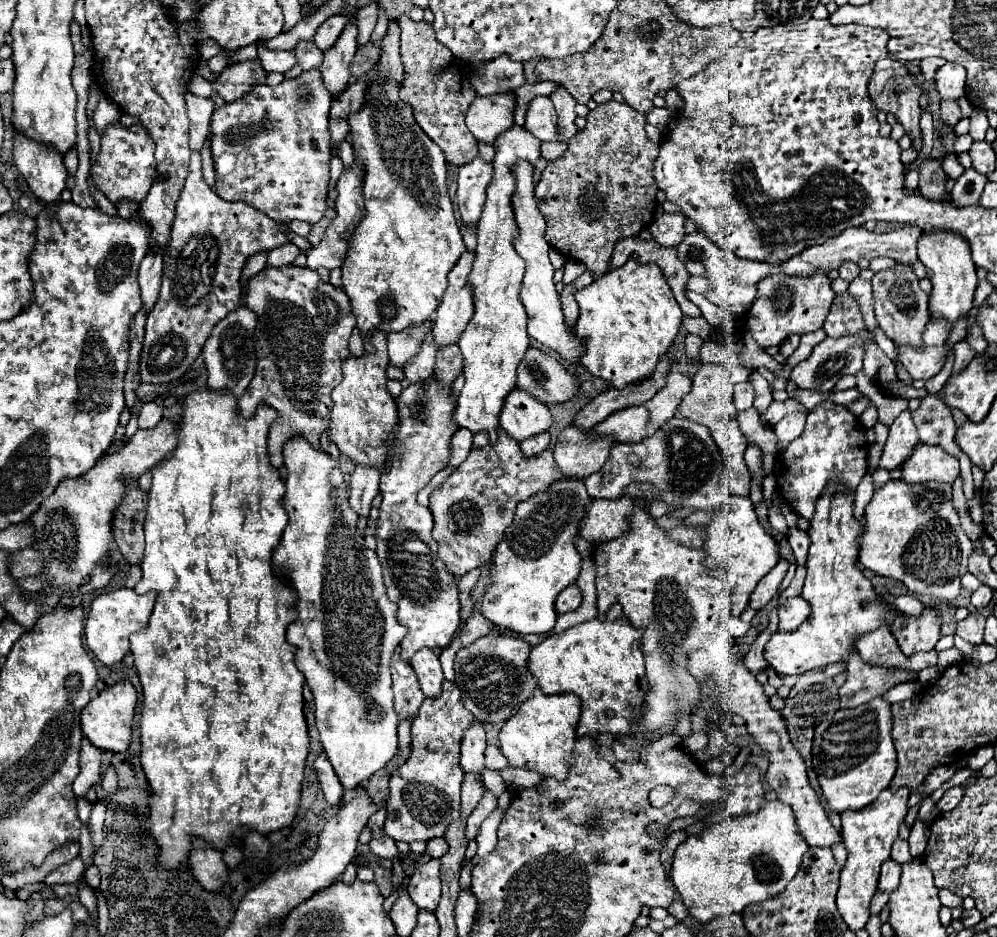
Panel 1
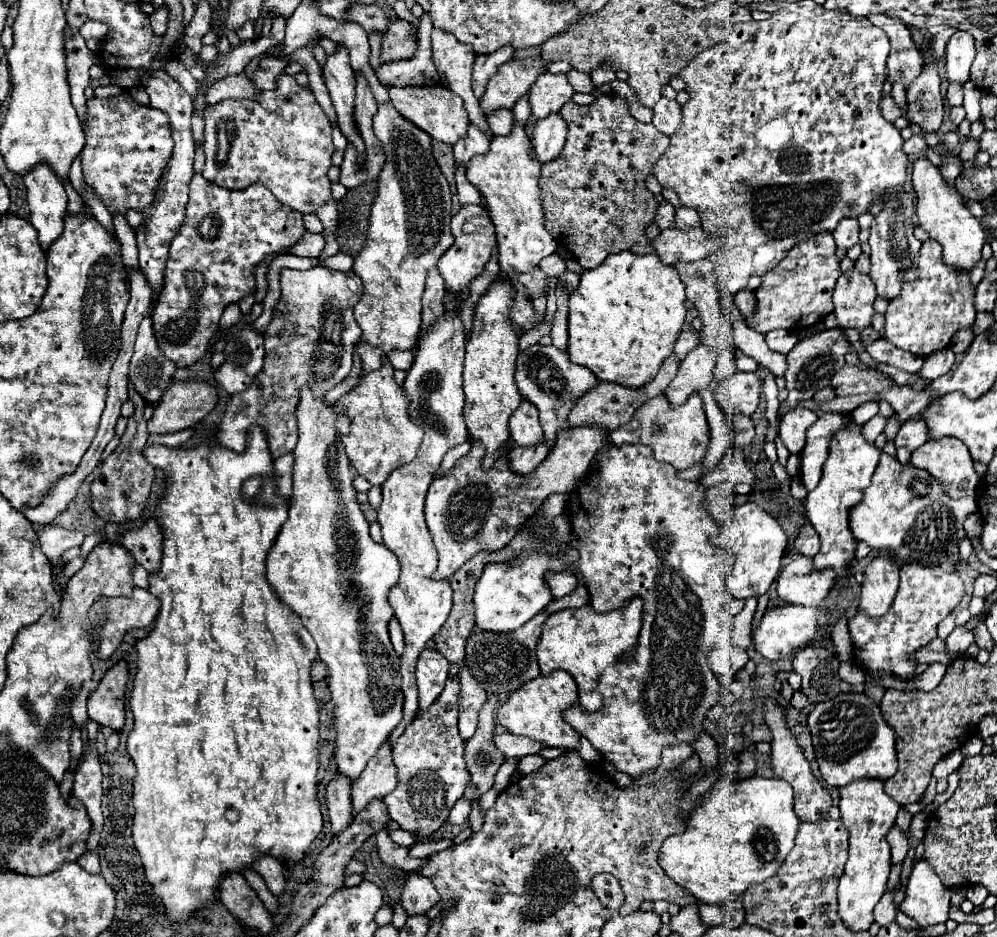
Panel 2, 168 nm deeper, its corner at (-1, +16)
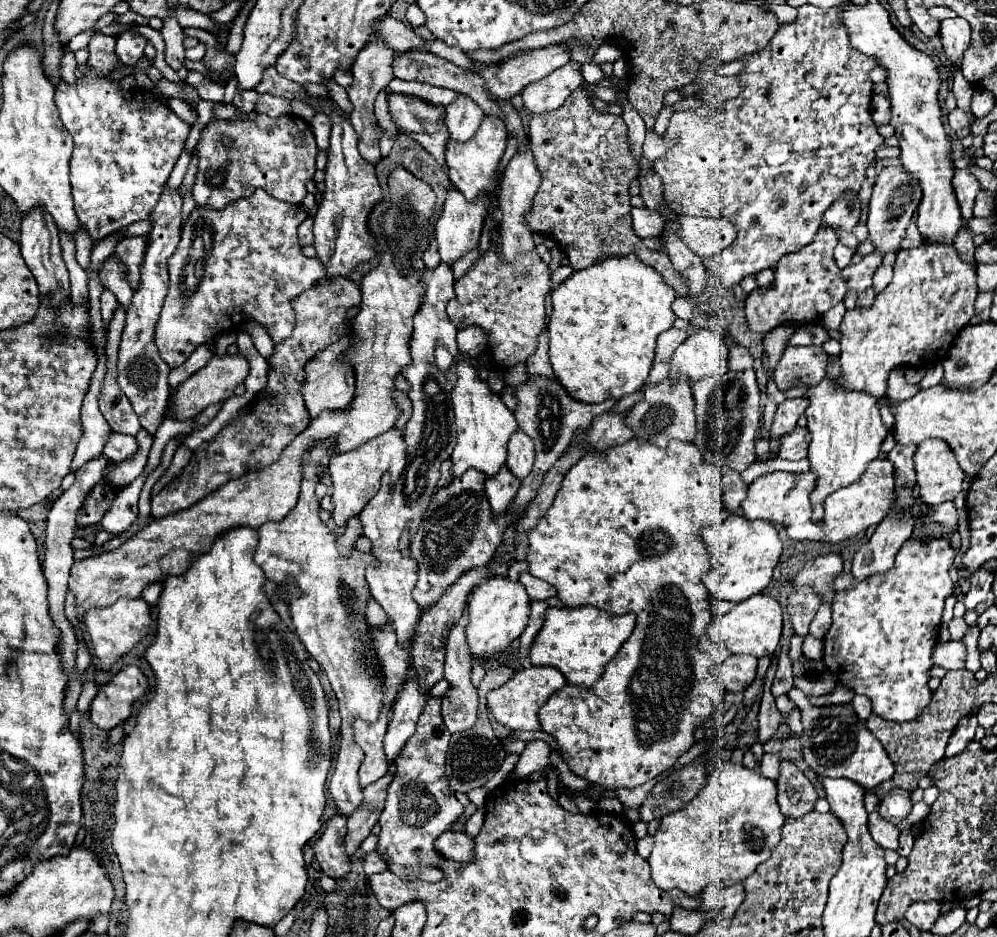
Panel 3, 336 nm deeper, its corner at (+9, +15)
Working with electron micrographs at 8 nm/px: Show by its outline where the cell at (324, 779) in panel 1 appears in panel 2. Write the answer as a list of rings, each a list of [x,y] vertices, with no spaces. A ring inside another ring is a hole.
[[[340,772],[334,774],[334,778],[326,784],[326,802],[328,802],[328,812],[330,812],[330,818],[332,818],[332,832],[338,834],[352,820],[348,776],[342,776]]]

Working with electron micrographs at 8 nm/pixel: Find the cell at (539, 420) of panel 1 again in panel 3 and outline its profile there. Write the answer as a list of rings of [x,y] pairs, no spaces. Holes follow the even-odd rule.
[[[518,429],[518,433],[514,433],[514,437],[510,439],[508,445],[508,459],[506,459],[506,467],[510,469],[510,473],[516,479],[526,479],[528,473],[532,471],[532,463],[534,463],[534,443],[530,441],[530,437],[526,437],[526,433],[522,433]]]

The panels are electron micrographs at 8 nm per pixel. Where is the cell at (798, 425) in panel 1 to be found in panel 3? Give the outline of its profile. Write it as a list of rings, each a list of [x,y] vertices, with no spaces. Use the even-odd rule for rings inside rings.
[[[798,427],[794,433],[790,433],[790,437],[782,437],[782,459],[790,459],[790,461],[800,461],[808,457],[808,445],[810,445],[810,433],[808,429]]]

